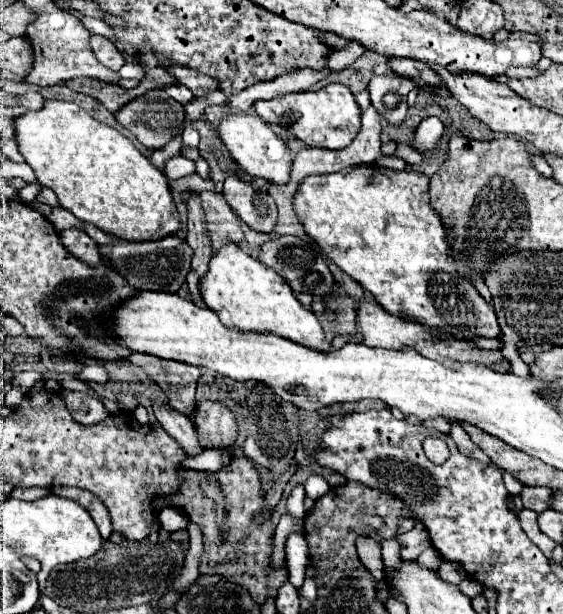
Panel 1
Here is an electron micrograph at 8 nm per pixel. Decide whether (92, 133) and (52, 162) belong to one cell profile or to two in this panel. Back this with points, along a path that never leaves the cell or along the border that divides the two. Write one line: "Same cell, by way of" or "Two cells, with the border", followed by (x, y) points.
Same cell, by way of (69, 146)

